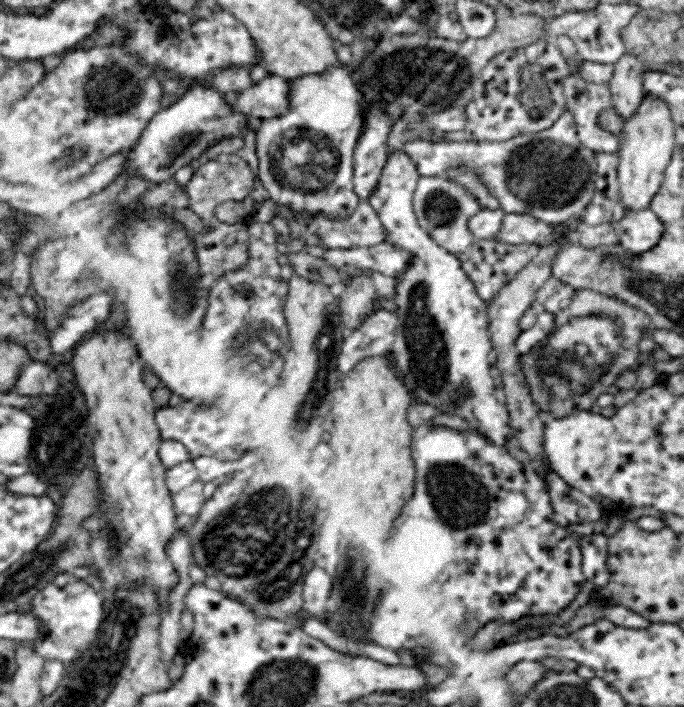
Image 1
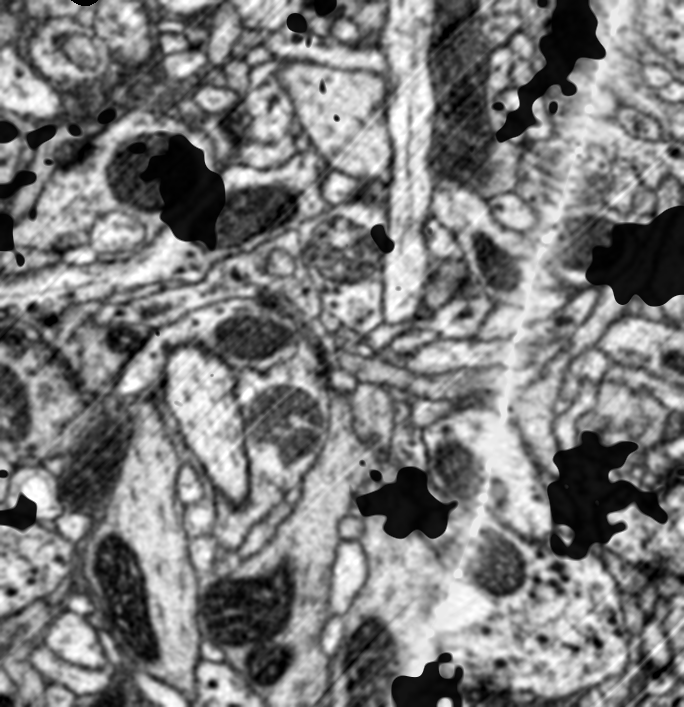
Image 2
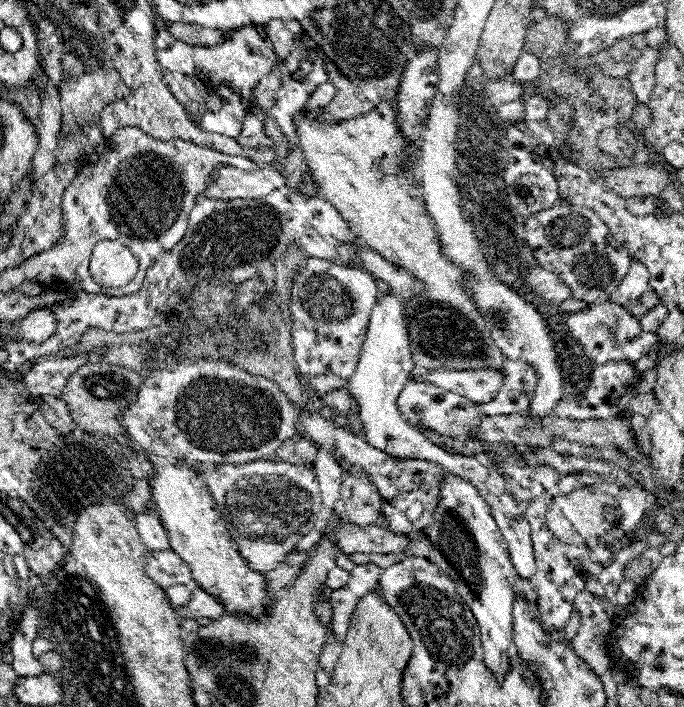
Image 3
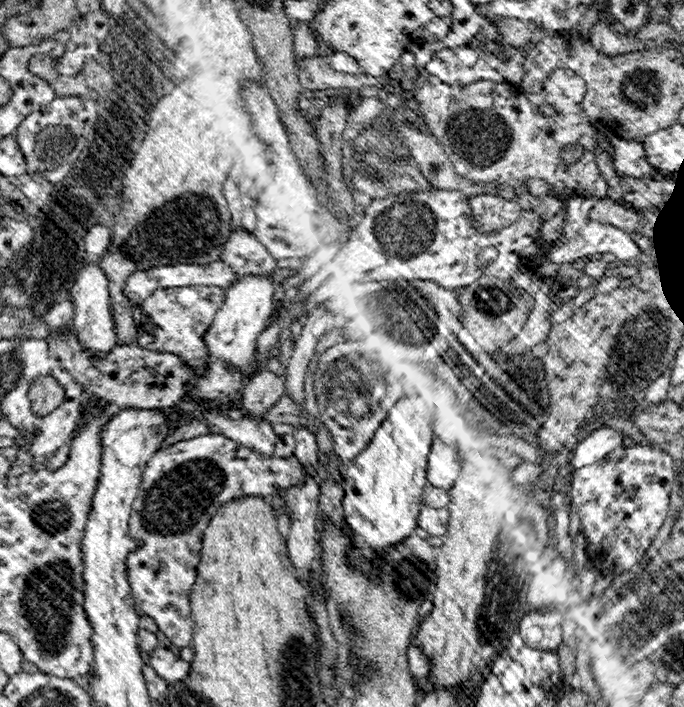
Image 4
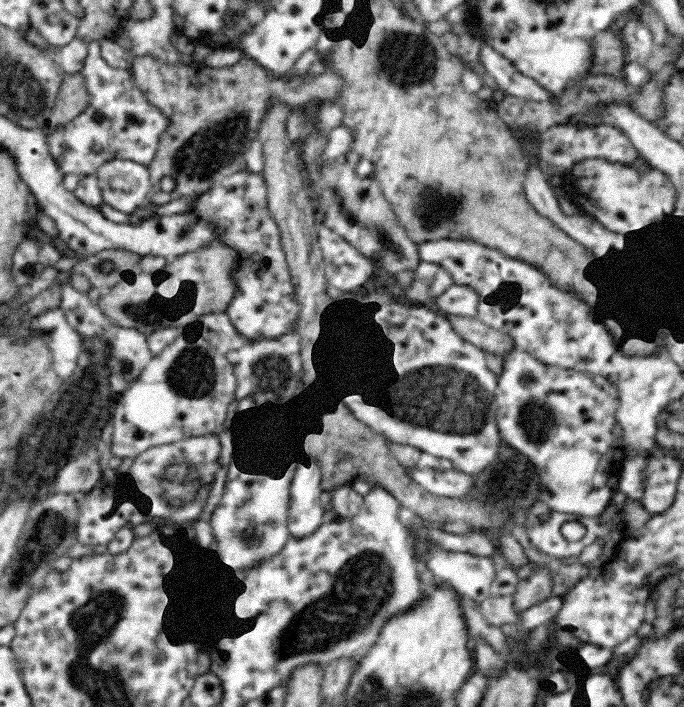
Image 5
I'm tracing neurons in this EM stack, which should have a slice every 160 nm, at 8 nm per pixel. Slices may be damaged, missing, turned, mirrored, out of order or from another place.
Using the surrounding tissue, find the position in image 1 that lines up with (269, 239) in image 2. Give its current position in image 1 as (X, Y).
(227, 154)

